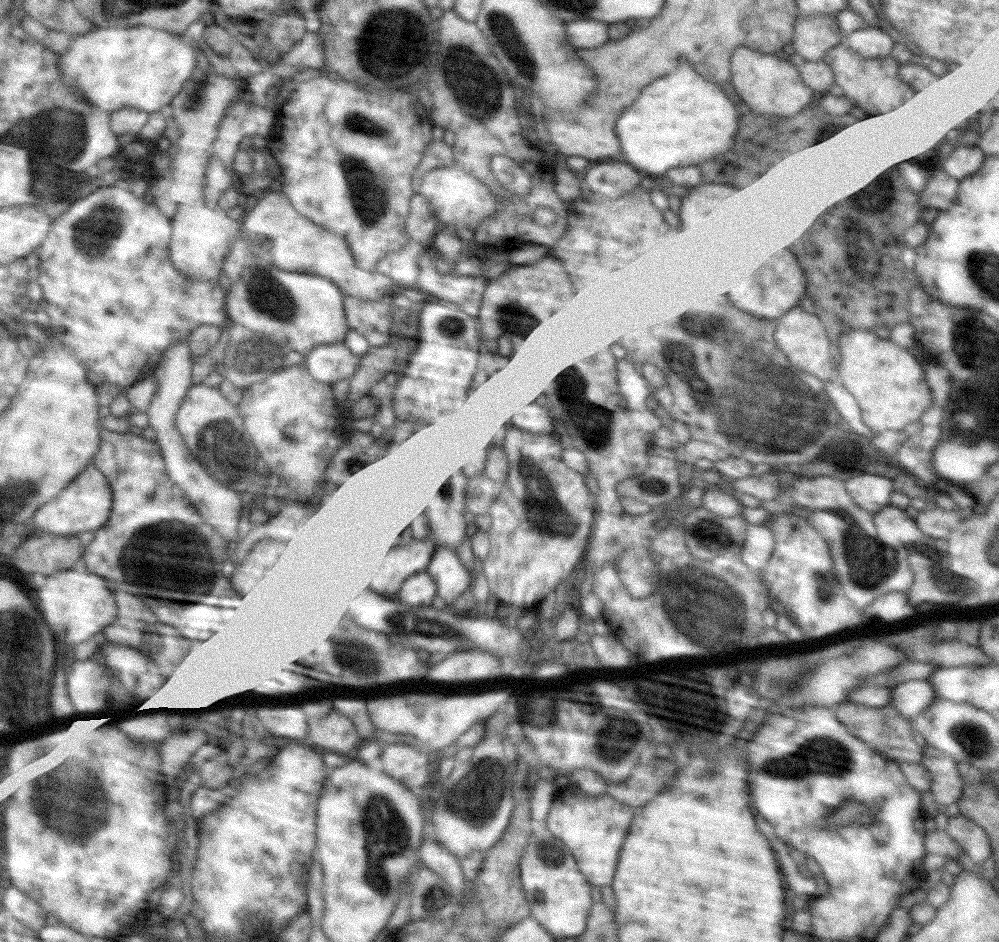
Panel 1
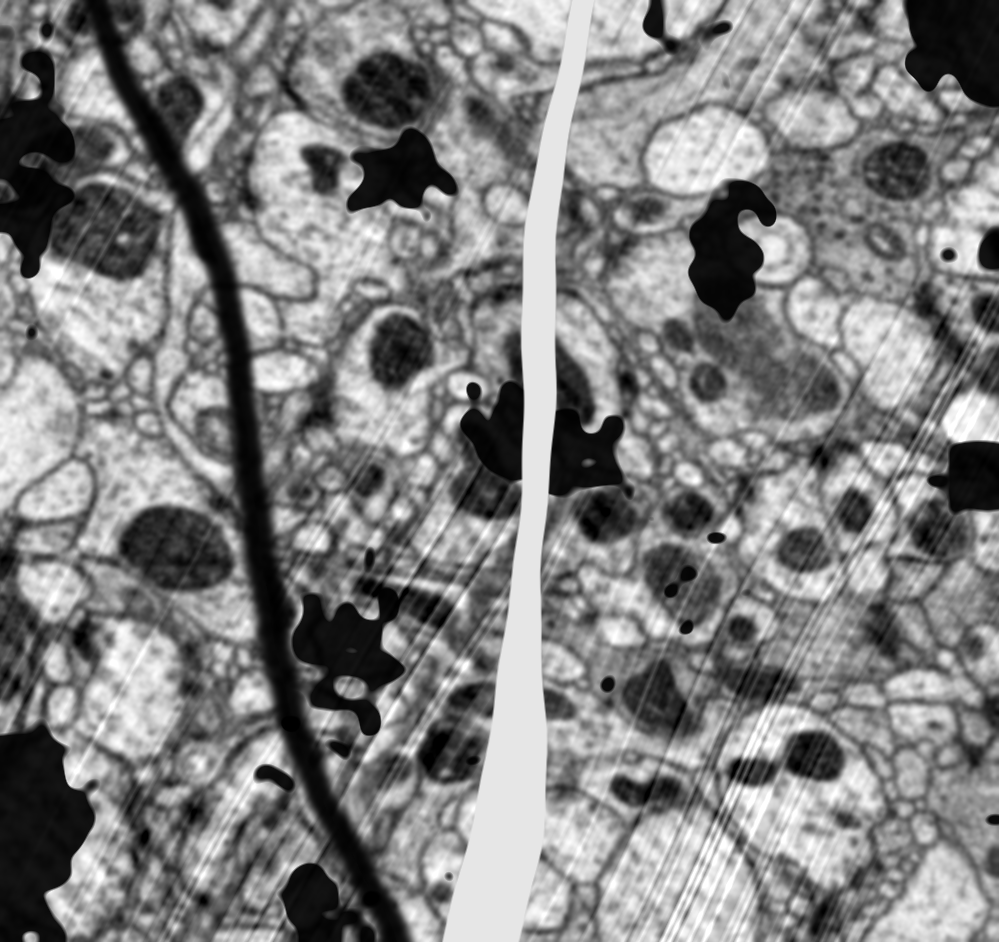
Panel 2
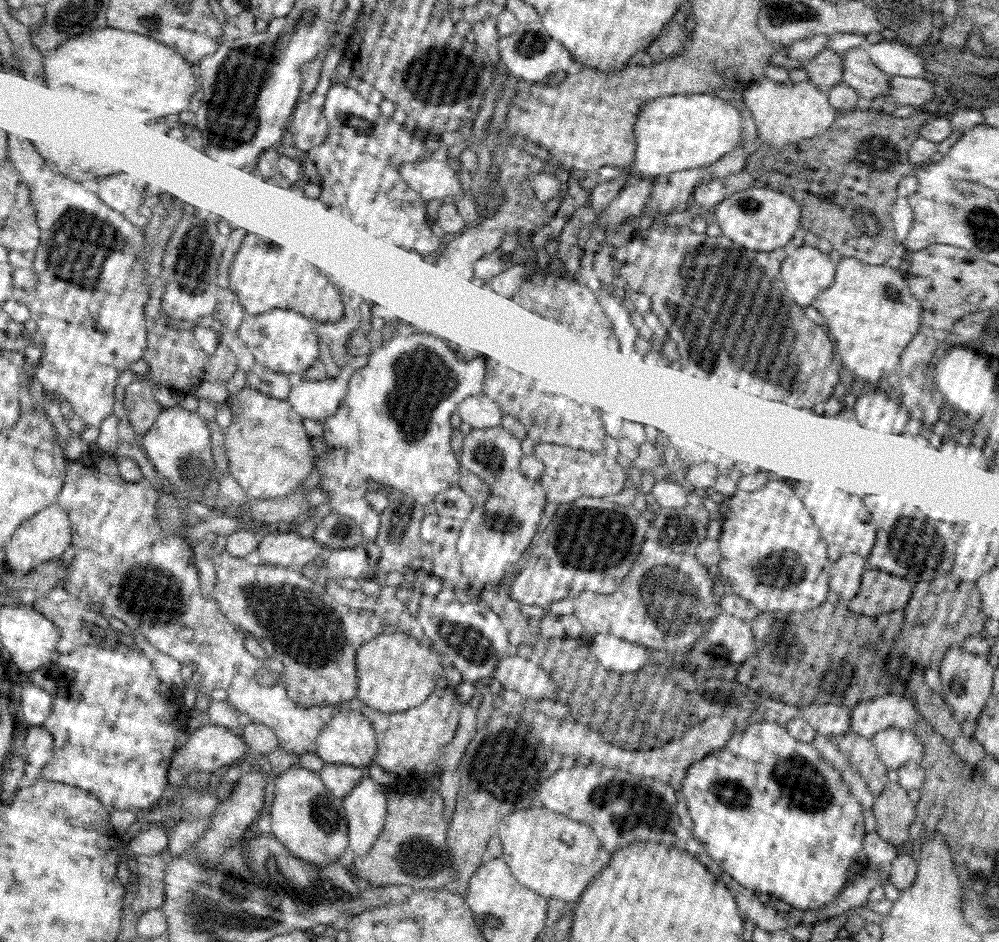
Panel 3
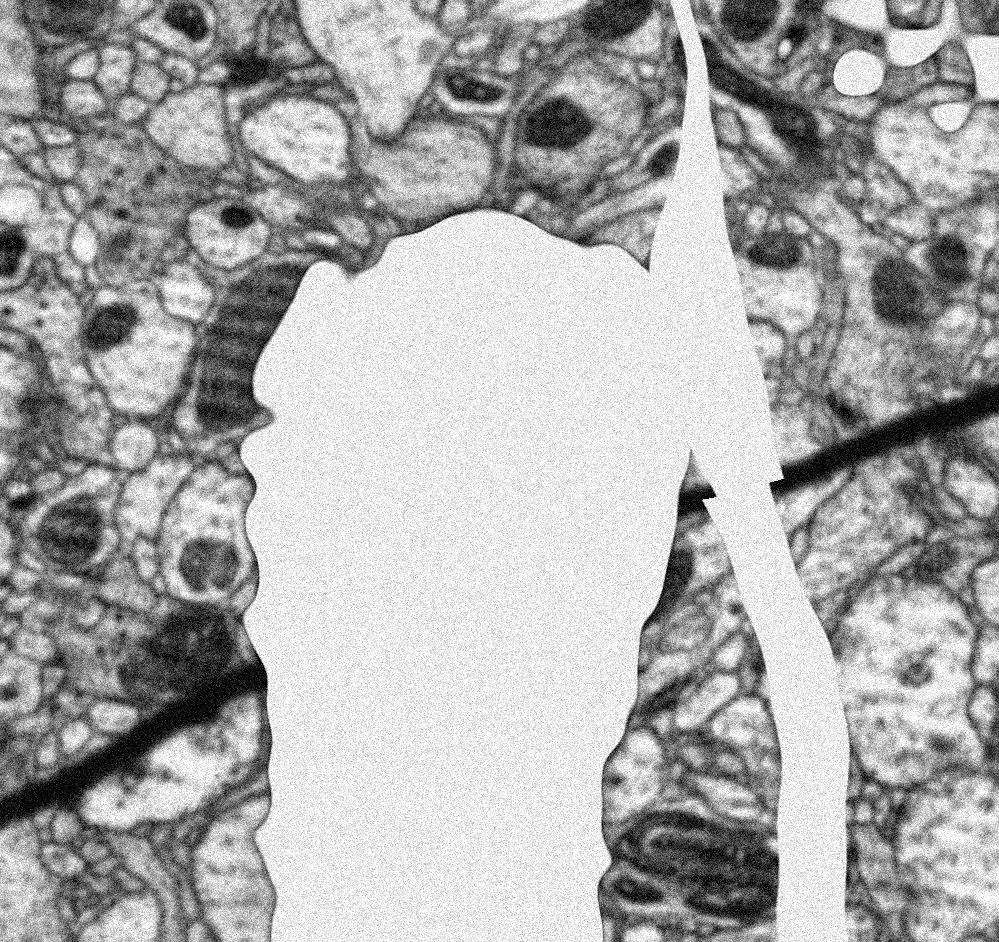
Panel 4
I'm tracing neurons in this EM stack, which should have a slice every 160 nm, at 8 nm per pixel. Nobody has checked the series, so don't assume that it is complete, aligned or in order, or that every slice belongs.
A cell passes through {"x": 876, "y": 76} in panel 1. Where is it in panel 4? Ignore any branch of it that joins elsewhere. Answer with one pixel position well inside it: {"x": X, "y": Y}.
{"x": 113, "y": 78}

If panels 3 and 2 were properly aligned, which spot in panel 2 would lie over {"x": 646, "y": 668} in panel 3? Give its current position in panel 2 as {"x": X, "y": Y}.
{"x": 659, "y": 646}

